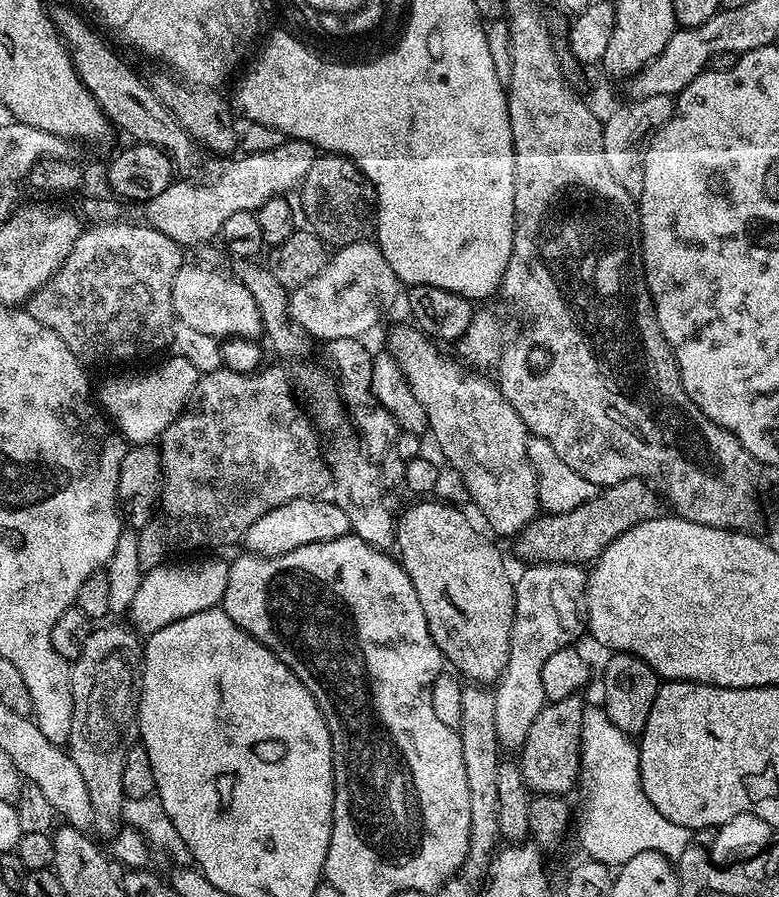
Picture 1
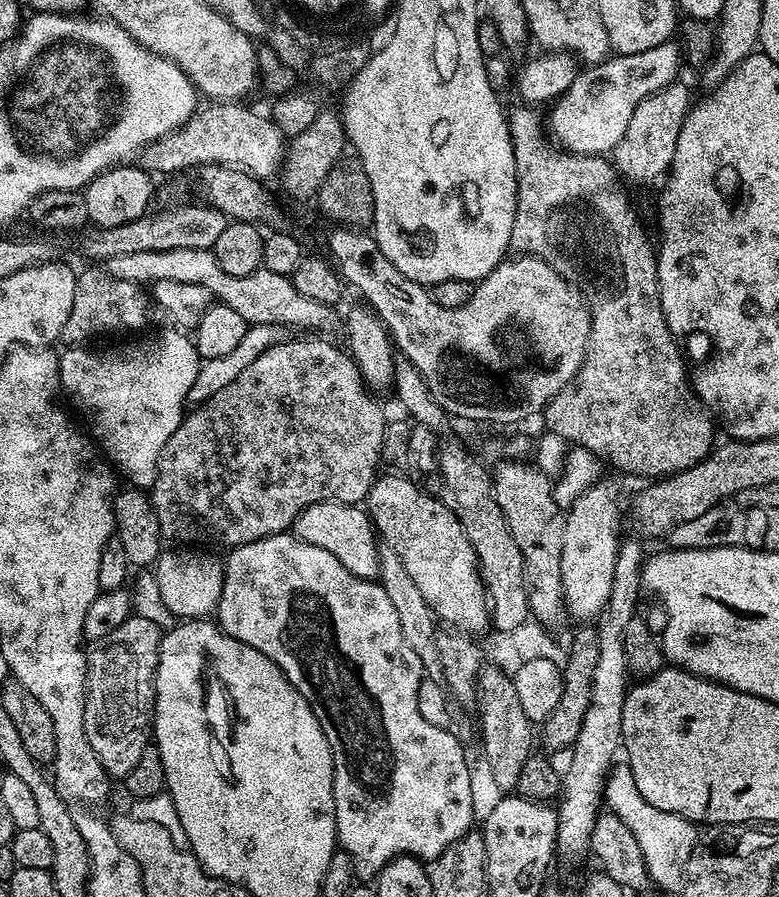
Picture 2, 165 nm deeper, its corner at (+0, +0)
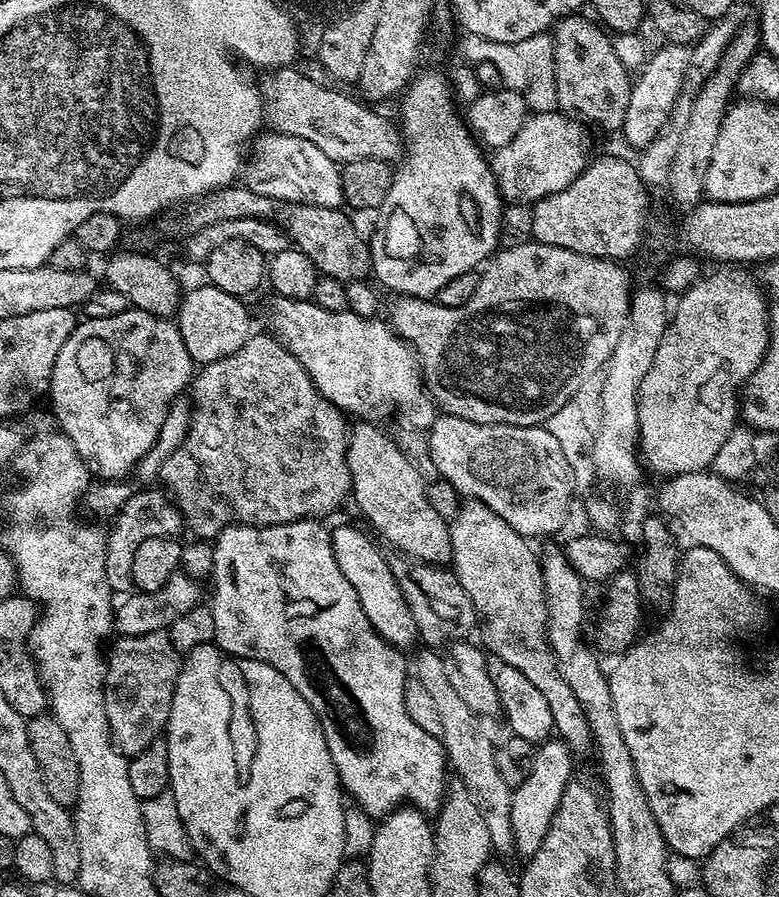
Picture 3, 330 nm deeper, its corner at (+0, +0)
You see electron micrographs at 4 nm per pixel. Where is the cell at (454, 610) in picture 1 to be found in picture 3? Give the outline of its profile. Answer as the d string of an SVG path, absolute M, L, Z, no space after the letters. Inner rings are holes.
M372 422L357 425L348 437L348 469L352 479L350 496L353 501L356 499L361 514L372 523L371 531L385 545L393 544L397 553L413 556L427 564L451 565L449 521L442 519L434 506L430 506L426 480L420 477L415 462L380 429L383 427Z

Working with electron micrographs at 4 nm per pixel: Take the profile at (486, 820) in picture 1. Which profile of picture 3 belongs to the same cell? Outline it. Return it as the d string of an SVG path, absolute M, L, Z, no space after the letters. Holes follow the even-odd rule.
M403 554L393 555L388 565L390 574L394 574L394 582L398 582L398 590L402 590L402 598L406 598L406 606L410 606L410 614L414 614L416 631L425 645L447 646L453 640L471 637L475 628L477 631L478 617L474 602L470 602L470 594L462 590L462 582L458 582L455 571Z

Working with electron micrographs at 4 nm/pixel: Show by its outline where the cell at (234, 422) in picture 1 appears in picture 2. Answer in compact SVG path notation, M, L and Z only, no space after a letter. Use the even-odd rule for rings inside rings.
M285 338L281 344L270 346L226 390L218 390L214 398L205 404L193 407L185 415L183 422L170 434L170 442L158 458L158 474L151 486L152 505L158 518L161 537L165 541L177 540L180 546L196 546L199 540L209 540L212 544L225 544L225 549L237 548L240 544L249 544L267 536L276 536L279 532L288 532L302 514L302 510L311 504L336 500L339 504L359 505L367 501L368 491L376 481L380 464L380 455L384 452L384 412L376 405L375 395L360 377L356 363L343 347L335 348L328 340L292 340Z

